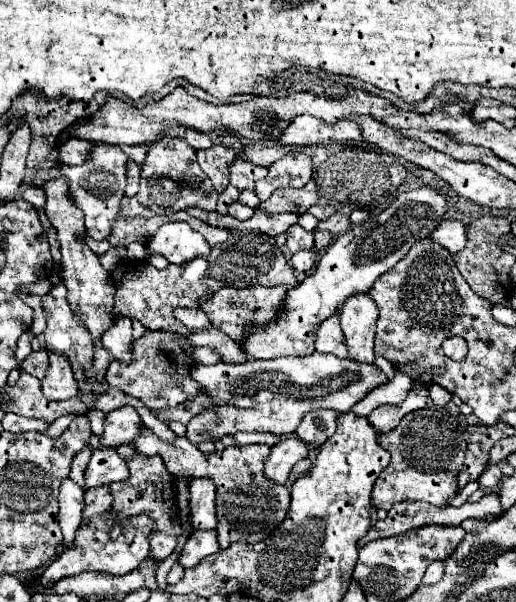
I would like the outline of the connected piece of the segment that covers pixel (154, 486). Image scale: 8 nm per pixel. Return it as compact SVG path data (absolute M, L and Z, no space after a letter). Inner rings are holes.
M135 453L133 459L127 461L129 467L129 479L123 483L111 483L109 491L113 495L113 505L109 509L109 513L115 515L115 523L111 525L111 539L117 539L117 535L121 535L123 531L123 523L129 517L135 515L149 515L155 521L157 531L153 531L149 535L151 541L151 549L149 549L149 557L155 561L163 561L165 557L171 555L171 551L175 549L175 539L181 533L181 521L179 521L179 507L177 507L177 491L175 491L175 477L169 475L169 471L165 469L165 463L159 455L155 457L145 457L141 453Z

